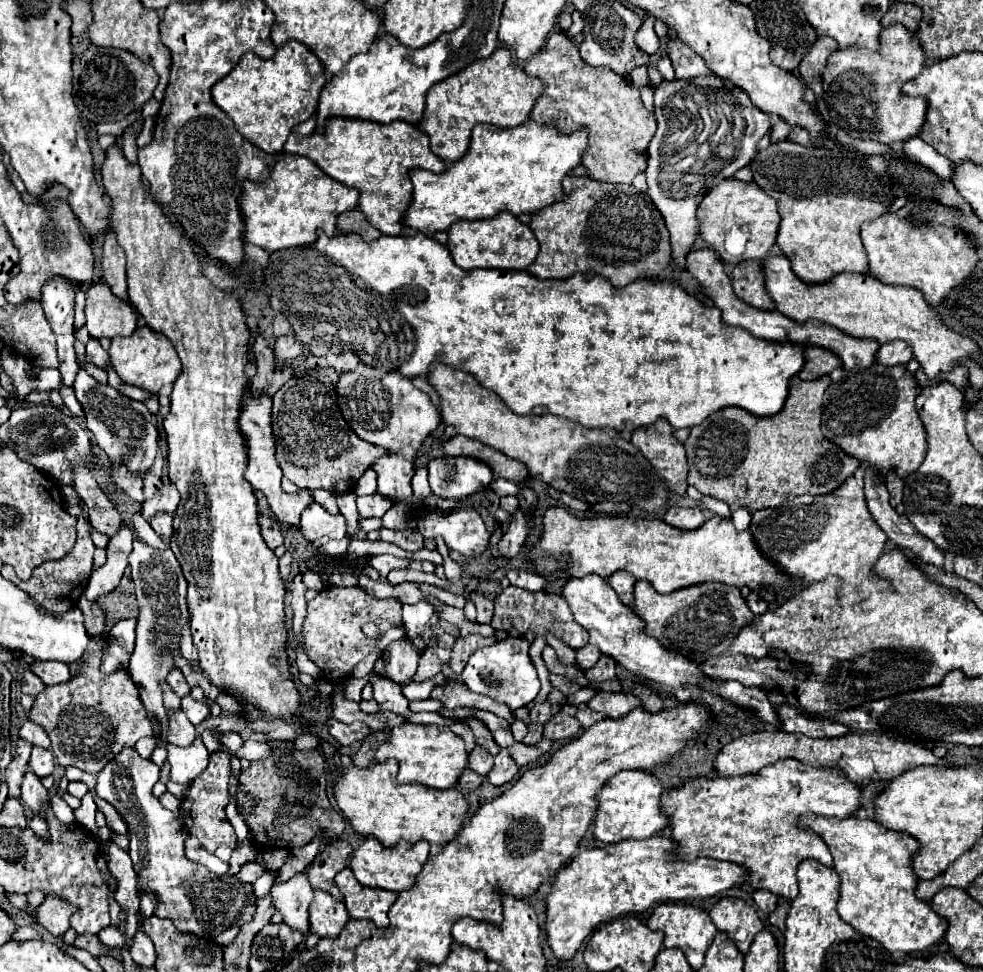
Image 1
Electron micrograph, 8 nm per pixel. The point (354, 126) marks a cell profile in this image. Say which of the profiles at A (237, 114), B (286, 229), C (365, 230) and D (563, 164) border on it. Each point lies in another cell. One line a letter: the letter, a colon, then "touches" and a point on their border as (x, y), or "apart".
A: touches (286, 140)
B: touches (327, 173)
C: touches (369, 220)
D: touches (413, 185)

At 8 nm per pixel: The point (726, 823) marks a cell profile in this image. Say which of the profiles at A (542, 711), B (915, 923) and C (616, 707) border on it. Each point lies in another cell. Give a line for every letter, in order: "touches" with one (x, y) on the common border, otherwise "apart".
A: apart
B: touches (820, 835)
C: apart

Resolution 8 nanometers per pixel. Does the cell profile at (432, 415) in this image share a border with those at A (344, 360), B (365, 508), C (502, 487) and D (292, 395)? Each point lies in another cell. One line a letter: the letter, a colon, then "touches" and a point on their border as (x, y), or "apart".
A: touches (349, 371)
B: touches (386, 497)
C: apart
D: touches (354, 430)

